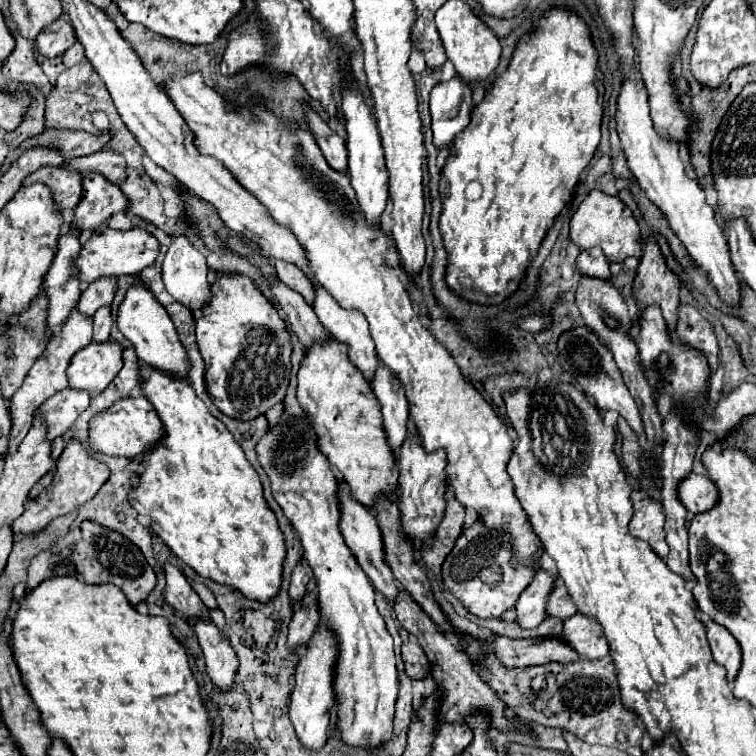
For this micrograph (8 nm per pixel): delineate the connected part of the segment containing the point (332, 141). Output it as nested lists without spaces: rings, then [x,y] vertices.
[[[303,104],[303,112],[305,112],[305,120],[309,124],[309,130],[313,132],[325,160],[329,162],[331,168],[335,168],[337,172],[347,172],[347,148],[345,148],[345,140],[341,136],[337,136],[325,120],[321,120],[321,116],[317,112],[313,112],[311,108],[305,108]]]

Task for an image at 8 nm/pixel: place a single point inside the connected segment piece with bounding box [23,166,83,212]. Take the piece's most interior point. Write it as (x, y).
(65, 185)

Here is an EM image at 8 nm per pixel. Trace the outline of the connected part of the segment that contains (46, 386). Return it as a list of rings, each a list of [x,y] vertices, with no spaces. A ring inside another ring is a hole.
[[[77,310],[69,316],[69,320],[65,322],[65,326],[61,328],[61,332],[53,338],[53,342],[47,344],[45,352],[41,354],[41,358],[37,360],[37,364],[29,370],[23,386],[13,394],[11,398],[11,432],[9,432],[9,452],[5,452],[3,458],[11,456],[11,452],[17,450],[17,446],[21,444],[21,440],[25,438],[25,434],[31,428],[33,422],[33,412],[39,404],[43,404],[49,396],[57,394],[61,388],[67,388],[67,376],[65,370],[69,366],[69,360],[75,356],[77,350],[85,348],[91,342],[91,332],[93,332],[93,320],[85,318],[83,314],[79,314]]]

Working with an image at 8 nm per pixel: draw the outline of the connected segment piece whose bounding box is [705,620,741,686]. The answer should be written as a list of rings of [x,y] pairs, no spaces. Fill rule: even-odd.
[[[709,620],[705,624],[705,628],[707,628],[707,640],[709,640],[709,646],[711,646],[713,658],[715,658],[717,664],[721,664],[727,670],[727,680],[733,686],[737,672],[741,668],[741,646],[719,624],[713,624]]]

